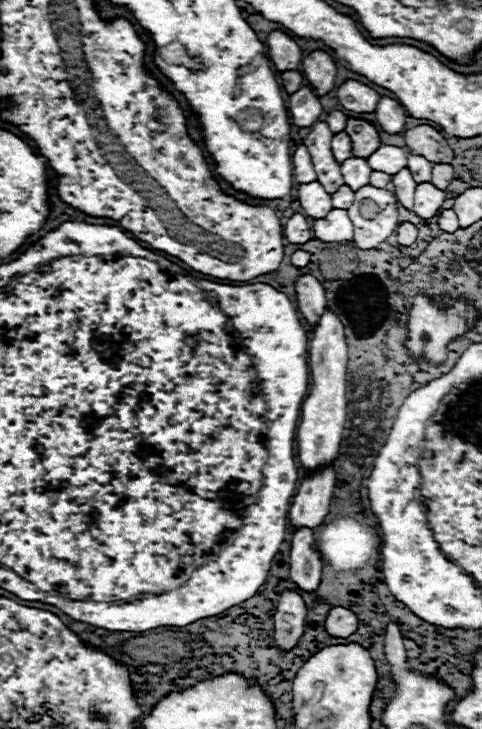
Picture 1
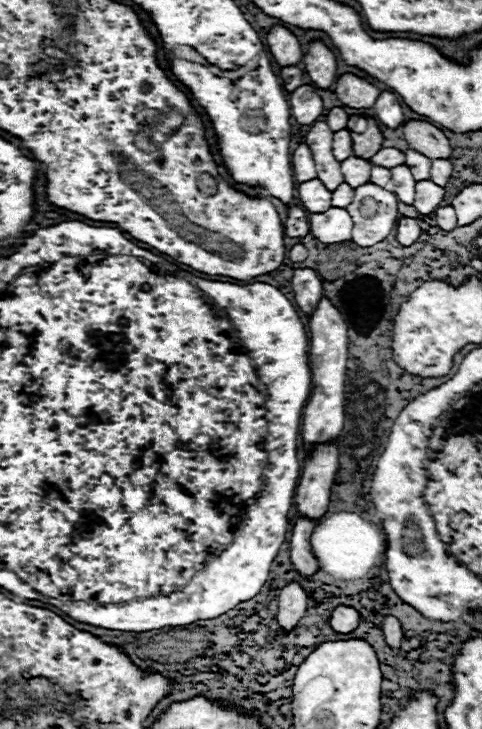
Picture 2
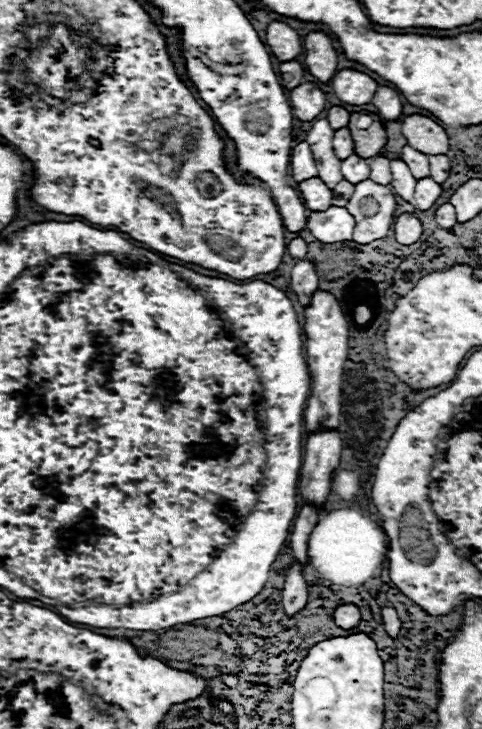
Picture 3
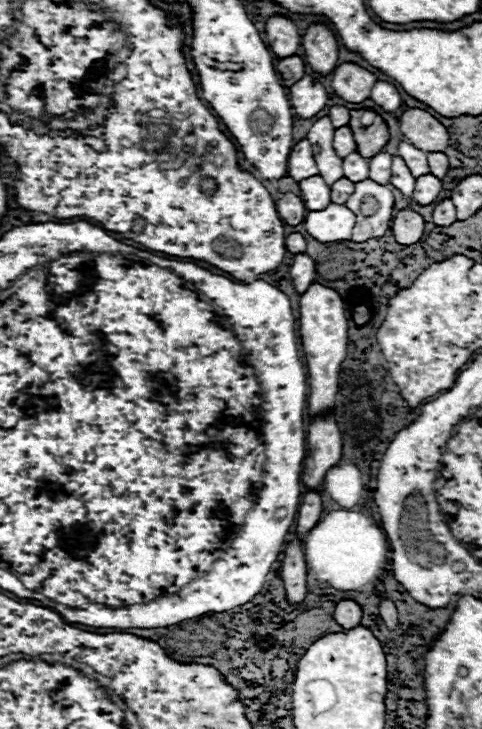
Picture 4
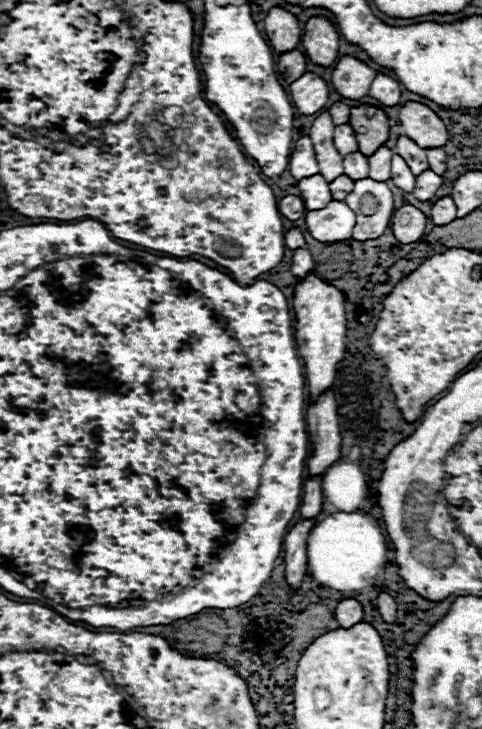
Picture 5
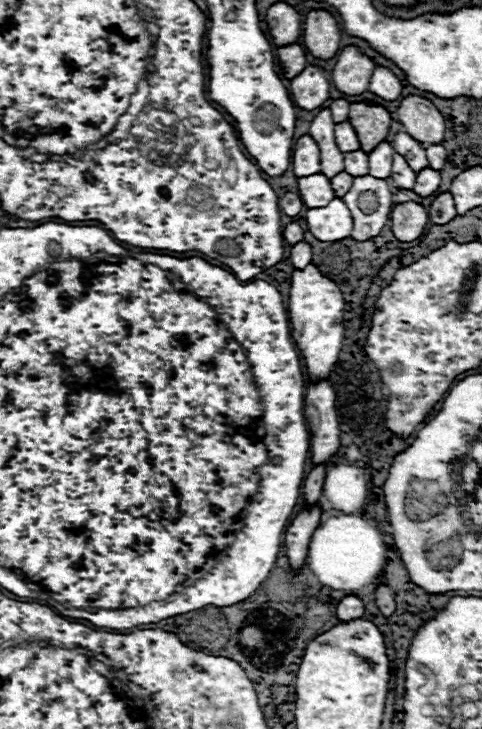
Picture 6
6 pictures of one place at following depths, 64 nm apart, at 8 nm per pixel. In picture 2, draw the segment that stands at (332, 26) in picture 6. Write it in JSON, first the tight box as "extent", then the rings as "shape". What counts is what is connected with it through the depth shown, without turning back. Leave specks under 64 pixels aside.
{"extent":[302,40,336,88],"shape":[[[312,40],[302,60],[304,70],[318,88],[330,88],[336,80],[336,56],[322,40]]]}

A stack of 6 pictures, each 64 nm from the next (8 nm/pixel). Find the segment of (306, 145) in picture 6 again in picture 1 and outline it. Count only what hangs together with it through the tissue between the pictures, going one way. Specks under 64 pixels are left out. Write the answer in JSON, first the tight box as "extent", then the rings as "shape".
{"extent":[292,144,316,184],"shape":[[[302,144],[298,146],[298,150],[292,156],[292,166],[294,166],[294,180],[298,184],[306,184],[308,180],[316,180],[316,172],[314,172],[314,164],[310,158],[308,148]]]}

